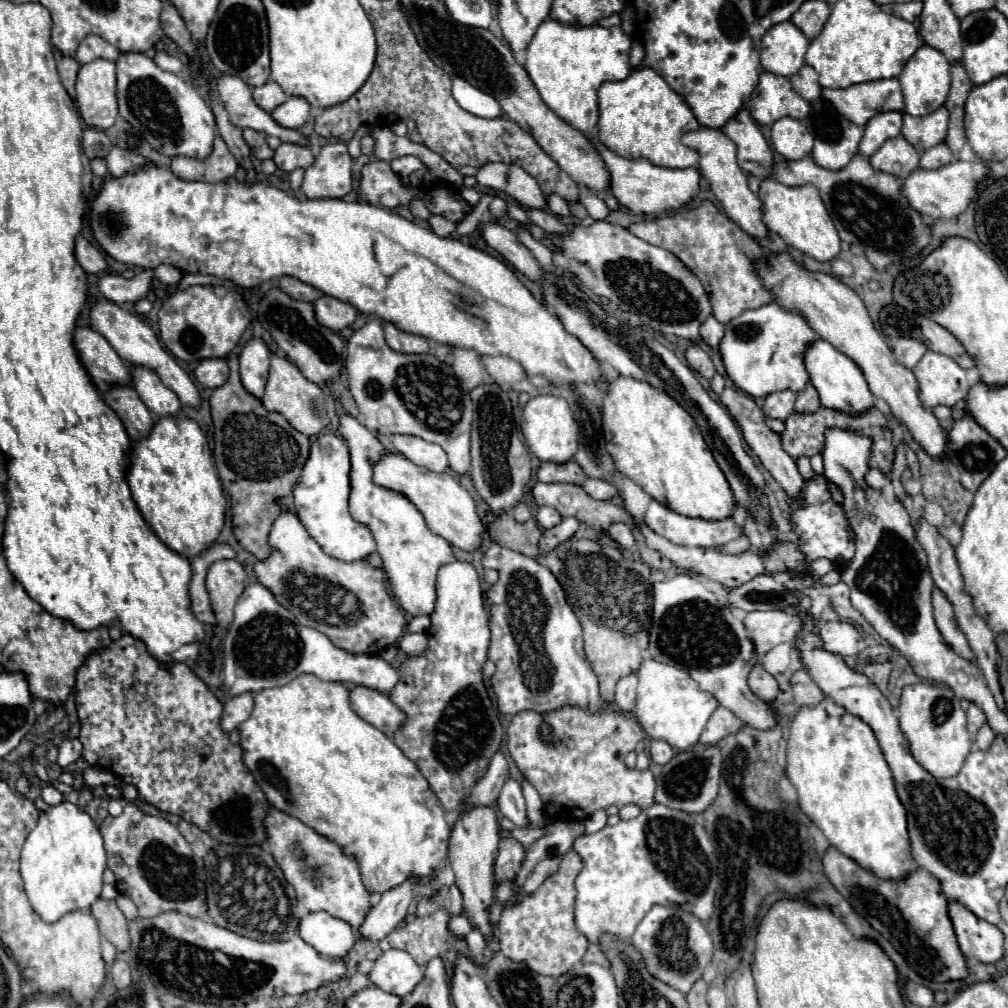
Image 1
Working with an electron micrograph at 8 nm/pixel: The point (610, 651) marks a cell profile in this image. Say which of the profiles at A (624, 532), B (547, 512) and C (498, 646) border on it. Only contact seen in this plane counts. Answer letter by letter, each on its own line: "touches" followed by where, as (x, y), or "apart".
A: touches (619, 547)
B: touches (538, 523)
C: touches (567, 603)

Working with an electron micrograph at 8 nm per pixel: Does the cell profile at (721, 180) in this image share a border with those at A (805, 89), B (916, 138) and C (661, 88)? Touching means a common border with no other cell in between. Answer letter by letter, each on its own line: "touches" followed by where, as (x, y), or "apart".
A: apart
B: apart
C: touches (691, 147)

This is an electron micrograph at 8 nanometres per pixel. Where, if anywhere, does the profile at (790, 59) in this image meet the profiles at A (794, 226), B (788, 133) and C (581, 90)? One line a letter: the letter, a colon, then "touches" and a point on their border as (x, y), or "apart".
A: apart
B: apart
C: apart

